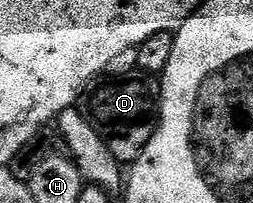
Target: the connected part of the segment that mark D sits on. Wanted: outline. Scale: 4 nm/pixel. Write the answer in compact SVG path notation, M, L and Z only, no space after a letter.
M135 71L99 80L81 98L80 108L88 123L96 127L100 139L108 143L108 151L112 151L114 158L119 163L133 163L152 139L161 95L162 87L157 76Z

